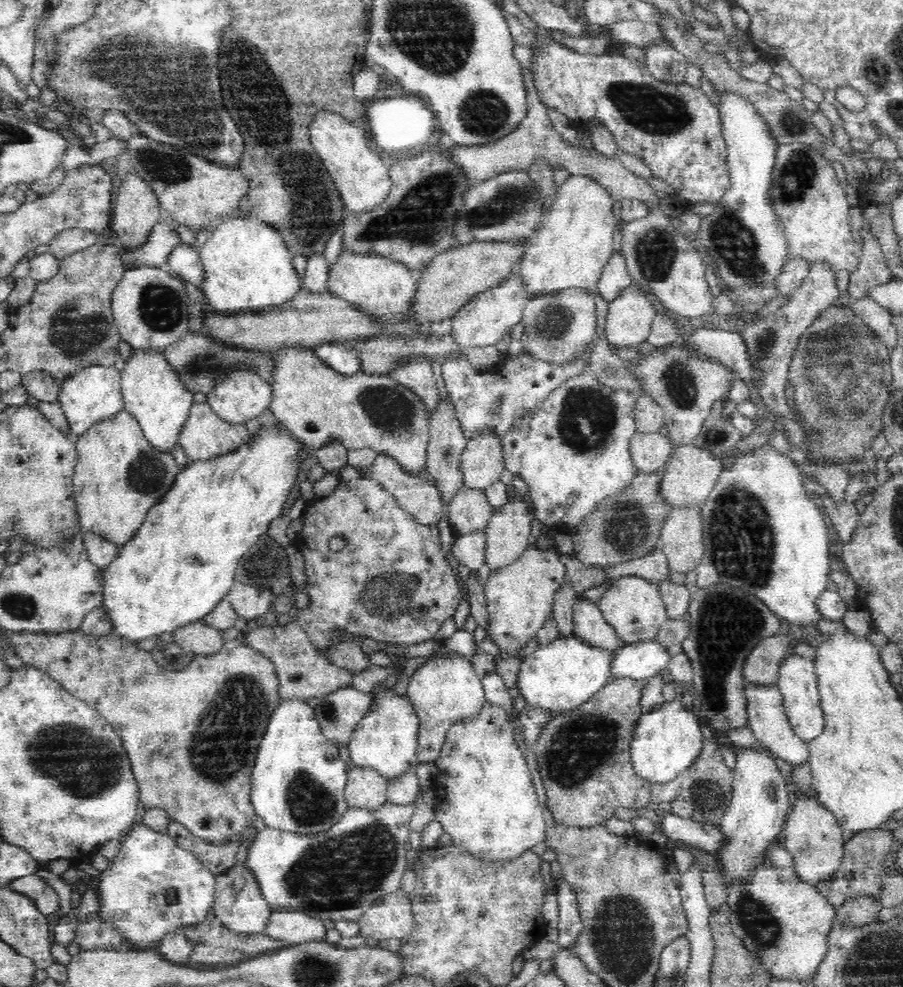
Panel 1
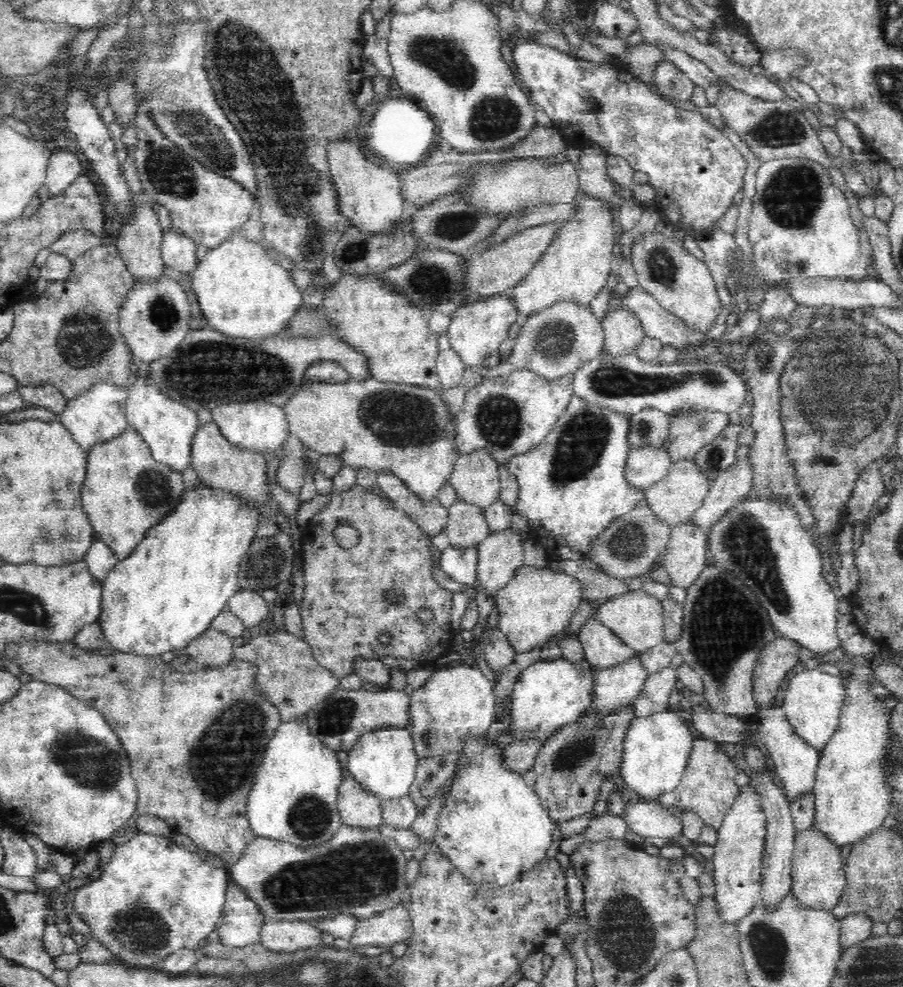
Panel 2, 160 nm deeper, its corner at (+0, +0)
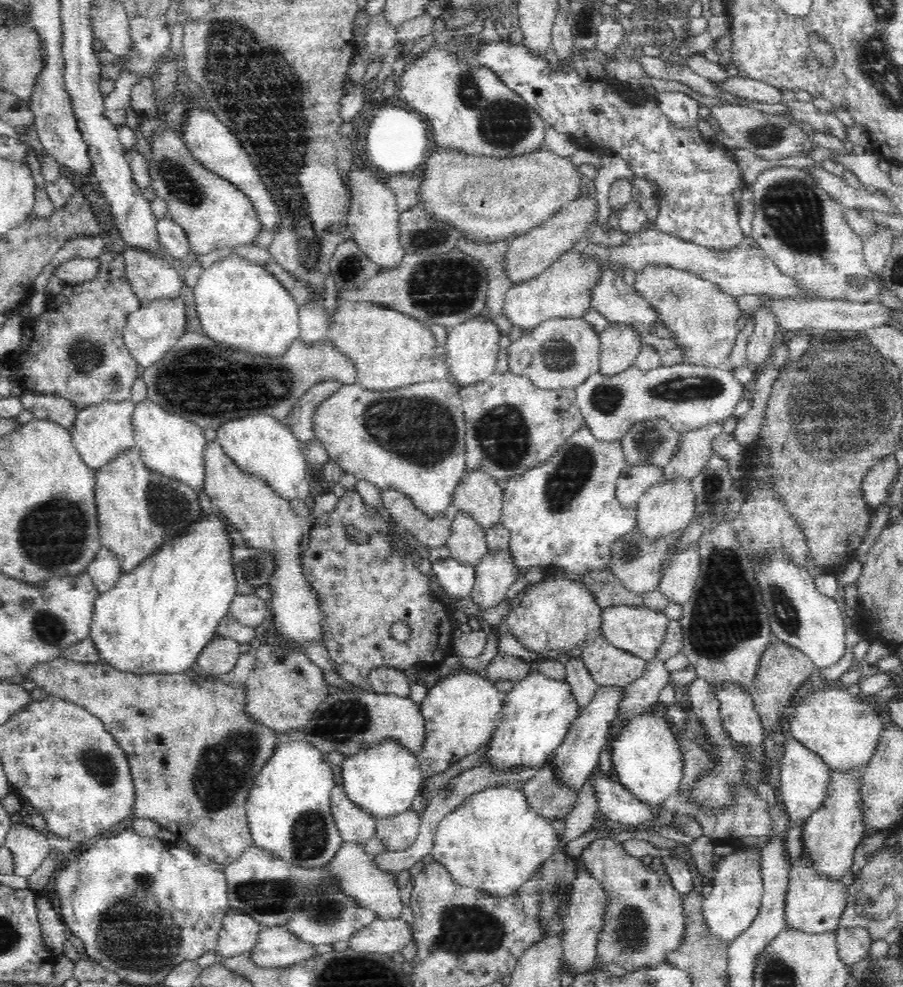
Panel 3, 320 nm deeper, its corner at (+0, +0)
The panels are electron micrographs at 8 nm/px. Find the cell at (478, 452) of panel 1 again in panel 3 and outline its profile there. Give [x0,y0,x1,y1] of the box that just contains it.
[451,467,504,530]

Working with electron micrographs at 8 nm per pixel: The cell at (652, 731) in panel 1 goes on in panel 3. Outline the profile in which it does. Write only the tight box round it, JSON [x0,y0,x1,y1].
[612,712,684,808]

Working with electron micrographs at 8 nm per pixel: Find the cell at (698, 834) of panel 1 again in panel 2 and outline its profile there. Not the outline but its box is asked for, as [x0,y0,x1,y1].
[622,799,684,840]

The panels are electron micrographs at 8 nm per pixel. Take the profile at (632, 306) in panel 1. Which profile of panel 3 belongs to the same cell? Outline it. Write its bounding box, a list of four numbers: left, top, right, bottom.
[599,322,642,375]

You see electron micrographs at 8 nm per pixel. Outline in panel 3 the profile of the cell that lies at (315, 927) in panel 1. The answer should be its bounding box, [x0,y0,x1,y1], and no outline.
[250,926,316,966]

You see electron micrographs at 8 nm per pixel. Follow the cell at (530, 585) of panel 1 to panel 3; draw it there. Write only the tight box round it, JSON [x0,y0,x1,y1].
[504,577,601,652]

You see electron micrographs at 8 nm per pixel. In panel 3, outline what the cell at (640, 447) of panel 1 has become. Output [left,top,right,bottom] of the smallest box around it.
[616,465,664,507]

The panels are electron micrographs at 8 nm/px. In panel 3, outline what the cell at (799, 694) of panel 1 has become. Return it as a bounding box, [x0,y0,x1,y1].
[784,688,885,769]

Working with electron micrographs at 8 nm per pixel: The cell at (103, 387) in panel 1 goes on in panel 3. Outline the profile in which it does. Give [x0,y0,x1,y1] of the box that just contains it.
[71,399,135,470]

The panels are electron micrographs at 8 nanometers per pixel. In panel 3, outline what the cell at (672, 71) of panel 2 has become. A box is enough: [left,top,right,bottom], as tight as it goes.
[655,90,700,125]

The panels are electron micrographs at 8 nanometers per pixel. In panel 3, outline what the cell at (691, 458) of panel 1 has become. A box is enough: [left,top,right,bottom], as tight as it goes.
[636,475,696,539]

